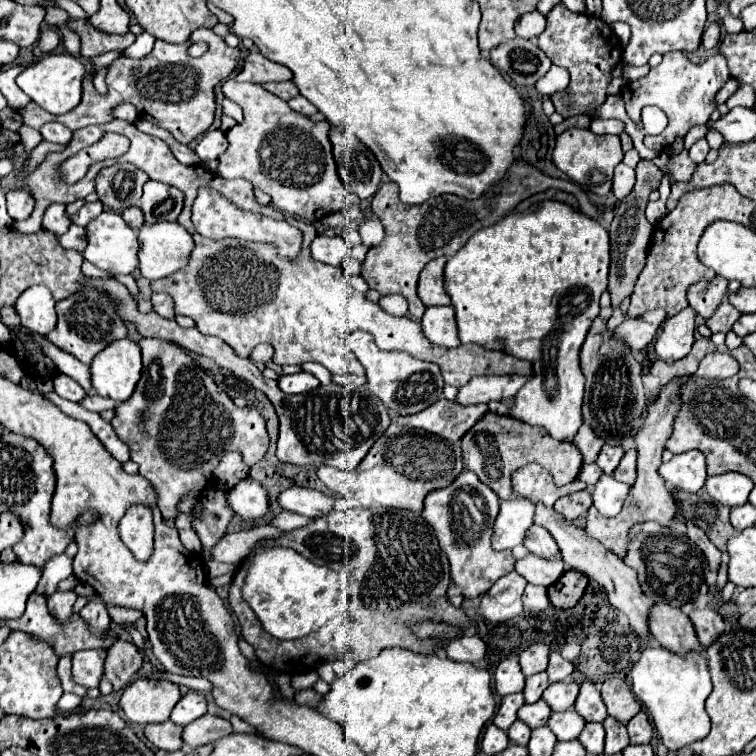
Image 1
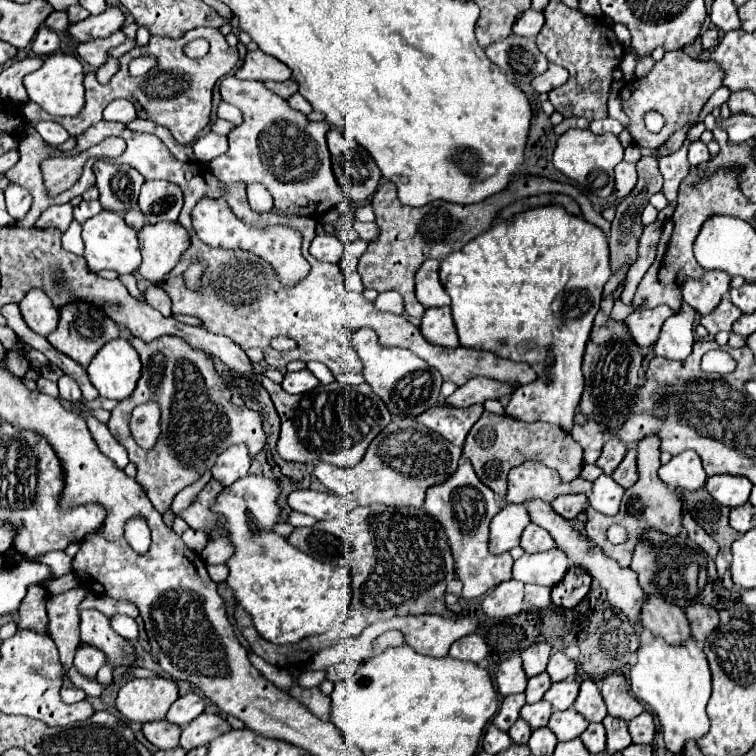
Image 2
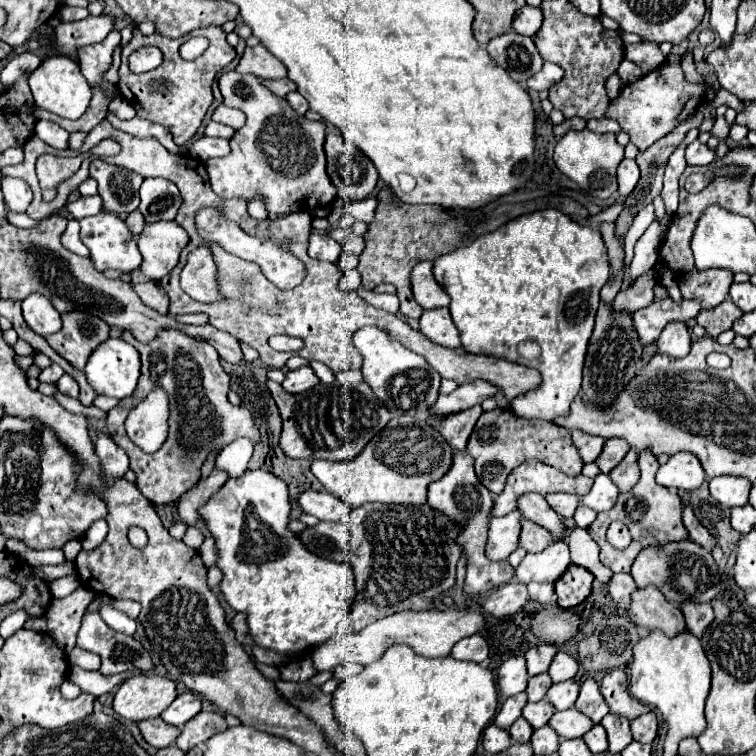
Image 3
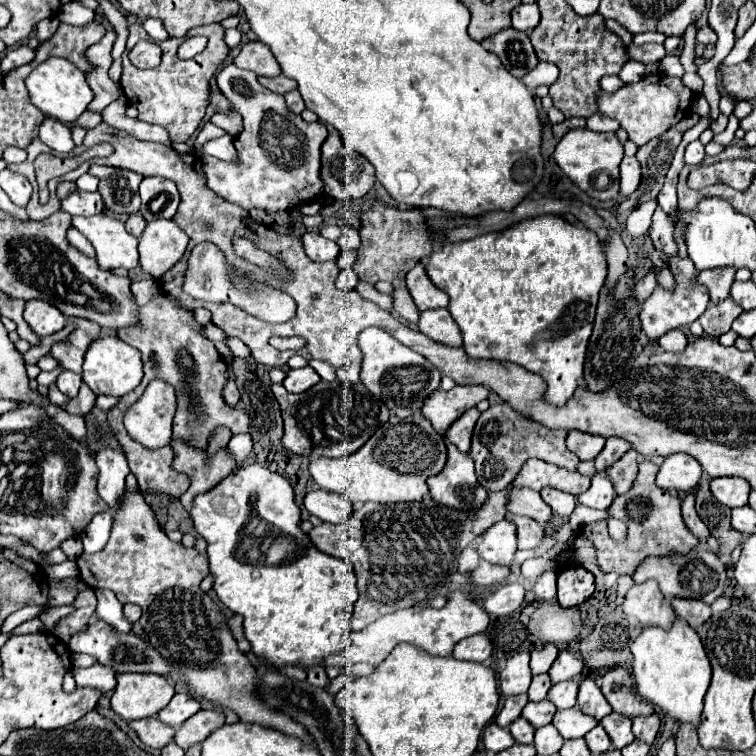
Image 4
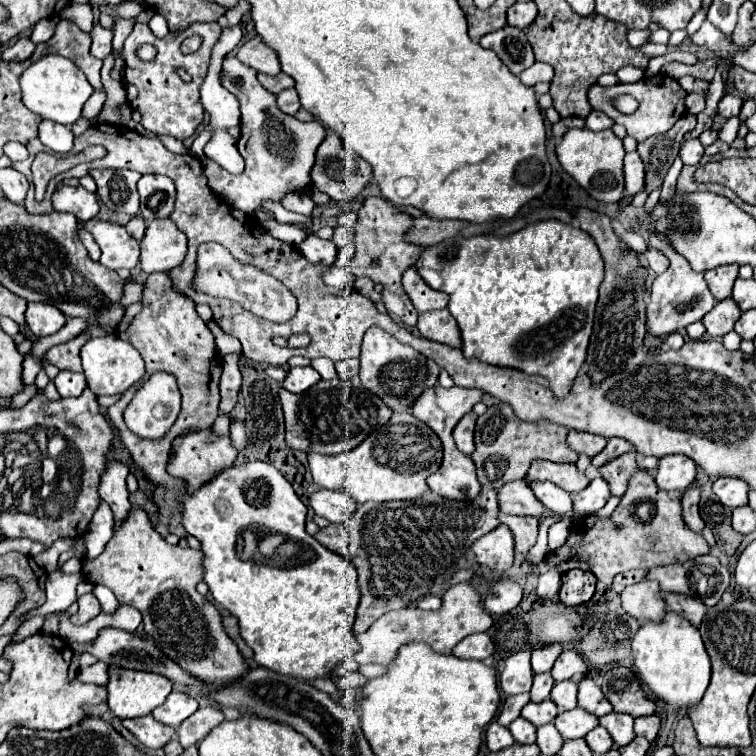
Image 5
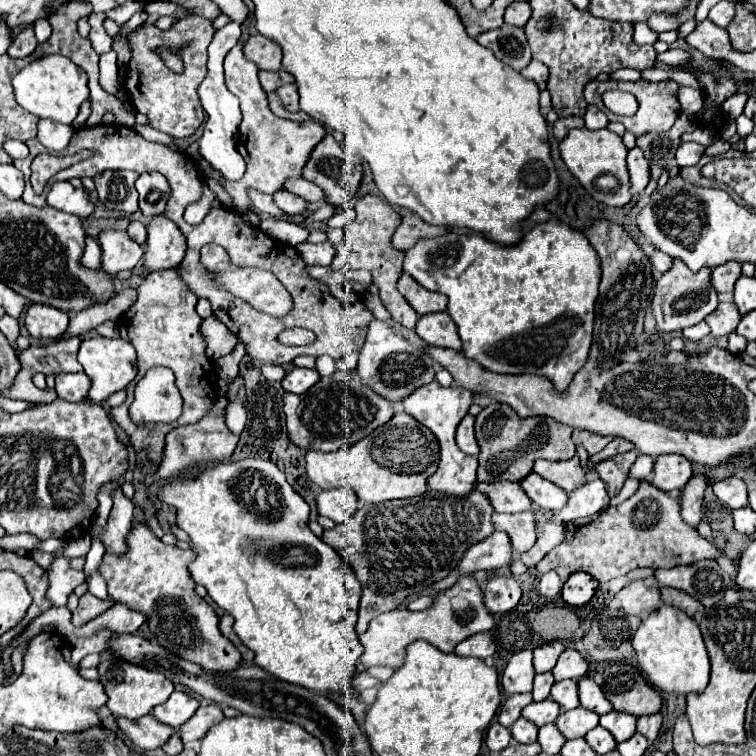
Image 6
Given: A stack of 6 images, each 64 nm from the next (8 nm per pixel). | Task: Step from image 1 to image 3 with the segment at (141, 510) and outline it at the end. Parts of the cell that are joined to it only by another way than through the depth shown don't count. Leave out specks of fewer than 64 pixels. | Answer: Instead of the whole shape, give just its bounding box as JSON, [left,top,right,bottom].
[128,526,148,549]

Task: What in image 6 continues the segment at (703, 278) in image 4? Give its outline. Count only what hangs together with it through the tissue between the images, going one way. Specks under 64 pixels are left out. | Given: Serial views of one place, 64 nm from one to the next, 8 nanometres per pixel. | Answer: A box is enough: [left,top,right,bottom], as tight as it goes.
[712,262,740,294]

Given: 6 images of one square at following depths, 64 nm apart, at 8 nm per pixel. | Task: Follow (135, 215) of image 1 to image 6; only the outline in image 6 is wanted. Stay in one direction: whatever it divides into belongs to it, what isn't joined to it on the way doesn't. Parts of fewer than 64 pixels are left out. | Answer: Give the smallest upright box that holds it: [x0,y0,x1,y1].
[128,220,146,246]

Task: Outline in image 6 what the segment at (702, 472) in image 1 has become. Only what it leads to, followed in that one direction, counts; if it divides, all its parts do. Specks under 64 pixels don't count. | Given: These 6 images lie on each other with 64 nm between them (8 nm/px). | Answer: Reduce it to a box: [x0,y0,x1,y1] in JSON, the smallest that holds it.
[654,454,692,492]

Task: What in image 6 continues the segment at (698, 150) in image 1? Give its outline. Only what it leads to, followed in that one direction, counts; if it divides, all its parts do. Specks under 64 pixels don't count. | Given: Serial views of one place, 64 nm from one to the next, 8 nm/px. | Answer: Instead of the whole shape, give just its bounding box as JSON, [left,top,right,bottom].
[676,142,704,168]

